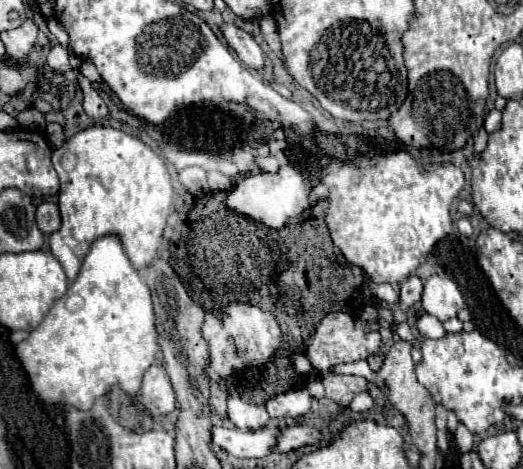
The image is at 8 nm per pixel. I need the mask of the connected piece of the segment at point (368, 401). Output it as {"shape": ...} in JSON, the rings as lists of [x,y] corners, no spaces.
{"shape":[[[360,393],[352,403],[350,403],[350,407],[354,409],[354,411],[366,411],[366,409],[370,409],[374,405],[374,401],[372,401],[372,397],[368,395],[368,393]]]}

